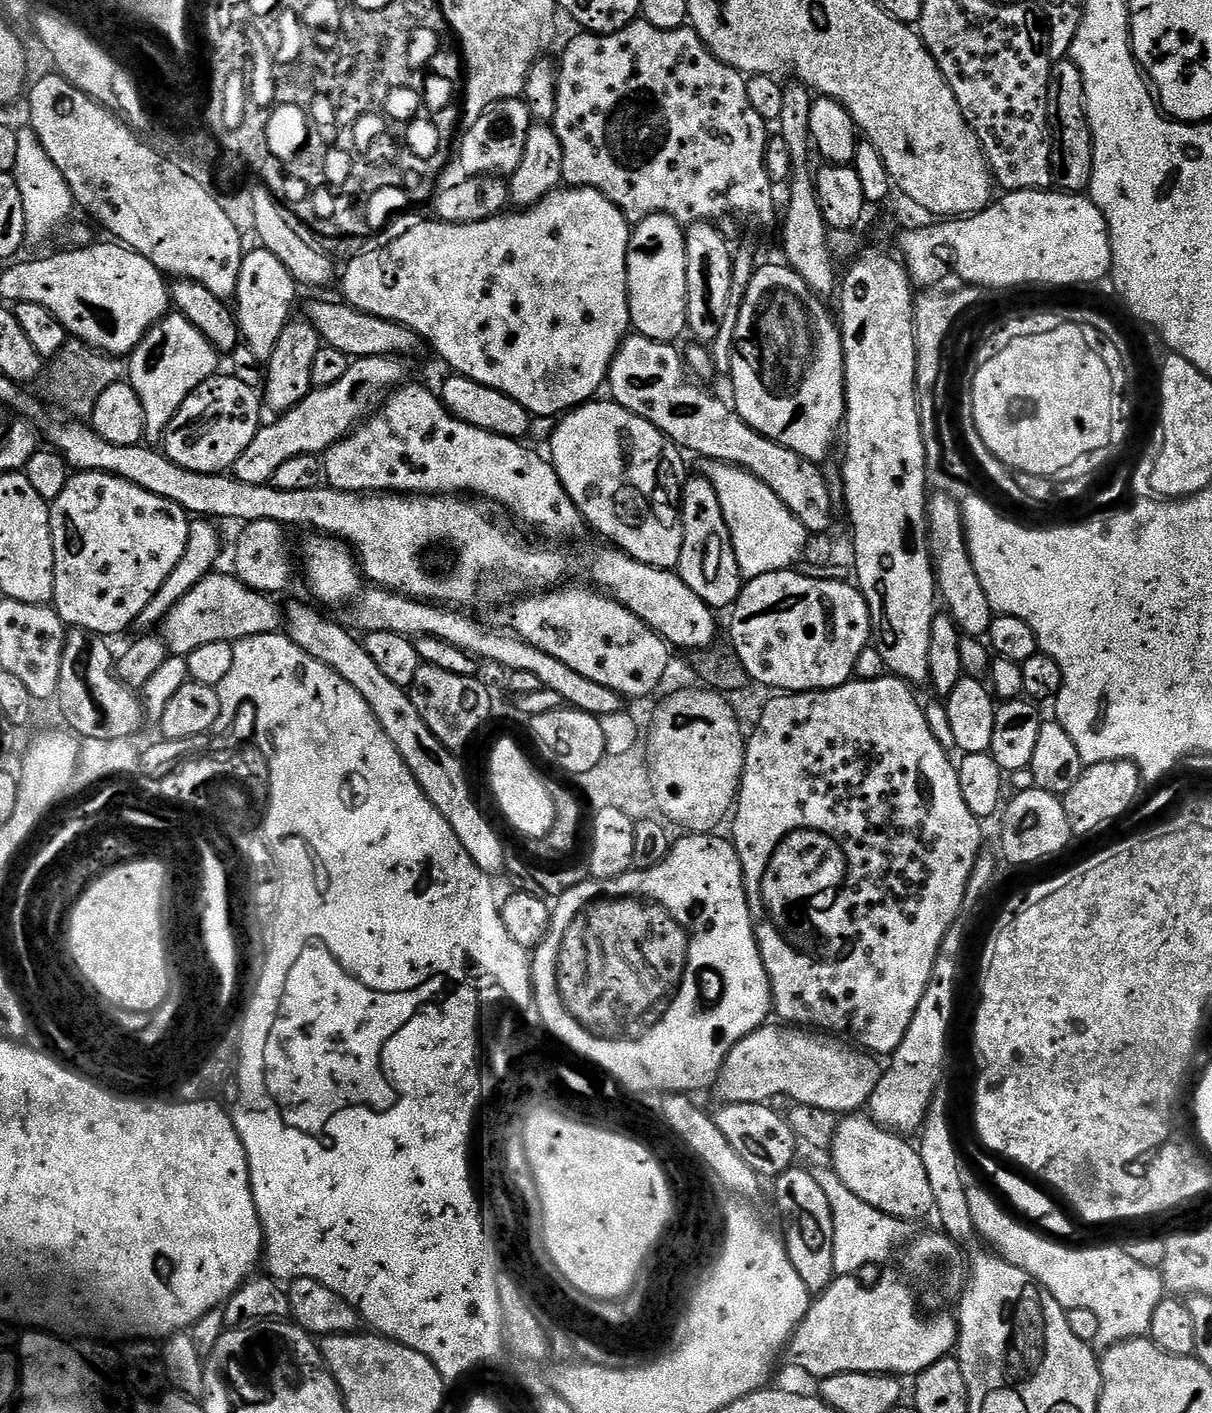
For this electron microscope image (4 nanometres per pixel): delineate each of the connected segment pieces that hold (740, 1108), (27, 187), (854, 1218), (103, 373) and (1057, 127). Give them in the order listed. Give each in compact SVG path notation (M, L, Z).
M725 1103L714 1112L718 1130L725 1136L726 1142L742 1154L746 1161L762 1178L781 1176L787 1168L793 1167L796 1160L796 1144L798 1137L788 1125L787 1119L780 1116L767 1103L761 1104L730 1104Z
M24 126L18 131L18 162L12 175L16 178L18 194L22 194L22 211L26 214L25 245L44 244L71 218L74 201L66 178L62 178L62 170L54 166L31 127Z
M816 1166L811 1171L830 1202L830 1214L834 1214L834 1270L837 1276L856 1276L863 1268L890 1259L892 1251L894 1256L897 1249L909 1239L909 1221L882 1214L882 1210L874 1210L874 1206L862 1202L862 1198L846 1190L846 1182L838 1178L831 1166Z
M72 338L67 344L62 346L62 350L57 356L51 357L50 363L46 368L46 380L48 376L48 392L69 412L72 418L88 418L91 417L94 406L98 402L98 398L102 398L107 388L121 383L126 376L126 368L123 363L115 356L105 356L103 352L96 351L89 344L83 344L81 340Z
M1071 59L1055 61L1048 87L1048 118L1052 126L1052 179L1055 187L1069 194L1084 194L1092 182L1092 131L1084 105L1084 83Z

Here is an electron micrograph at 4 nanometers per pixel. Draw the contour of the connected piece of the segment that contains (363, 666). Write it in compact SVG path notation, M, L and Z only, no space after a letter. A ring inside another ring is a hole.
M292 604L286 608L287 636L299 648L306 650L306 654L330 666L330 670L334 670L346 682L350 682L350 686L354 686L354 690L358 690L358 694L366 698L386 738L394 742L398 754L402 754L410 774L414 774L426 798L430 798L430 802L442 813L446 822L450 822L454 834L458 834L458 842L466 846L466 854L470 854L470 858L474 858L474 862L484 872L503 873L506 863L504 844L500 841L499 834L492 829L491 822L480 813L480 808L472 797L472 788L468 785L468 776L464 773L461 757L446 746L442 746L438 738L434 738L434 730L430 730L430 726L422 722L422 714L418 714L418 709L414 707L409 689L394 686L394 682L390 682L390 678L386 678L386 674L378 670L374 658L366 654L363 643L347 627L345 628L332 620L327 620L316 609L304 604Z

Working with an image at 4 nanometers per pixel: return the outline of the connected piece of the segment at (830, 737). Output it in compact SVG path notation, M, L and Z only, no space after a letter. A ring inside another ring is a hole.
M885 674L877 680L853 678L847 684L824 692L773 695L757 729L746 740L744 773L740 779L740 794L734 805L730 833L744 871L744 889L748 895L752 924L756 927L762 962L772 987L775 1015L780 1015L779 1019L785 1025L819 1030L843 1038L866 1053L884 1058L891 1057L898 1050L902 1038L906 1038L914 1010L918 1010L918 1002L922 1002L922 994L926 994L942 938L961 919L960 911L968 900L970 874L977 857L982 854L980 843L984 840L984 832L980 829L983 828L982 822L970 814L970 806L966 806L966 798L962 798L957 765L951 760L950 752L934 738L921 701L916 701L912 692L915 692L913 685L908 681Z

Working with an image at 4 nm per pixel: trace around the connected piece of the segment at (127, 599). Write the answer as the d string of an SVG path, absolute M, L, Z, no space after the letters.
M81 471L69 475L66 490L62 490L62 494L56 500L51 501L50 511L52 513L52 545L54 546L52 606L56 609L56 613L67 627L81 628L104 638L110 638L112 634L118 634L128 626L130 628L135 623L138 614L149 604L150 598L154 598L154 594L158 594L162 582L166 582L166 578L170 578L174 566L178 566L178 558L182 558L188 541L189 513L185 512L182 506L178 506L166 498L158 498L158 494L150 494L150 490L142 490L142 486L134 486L134 482L129 480L111 476L108 472Z

